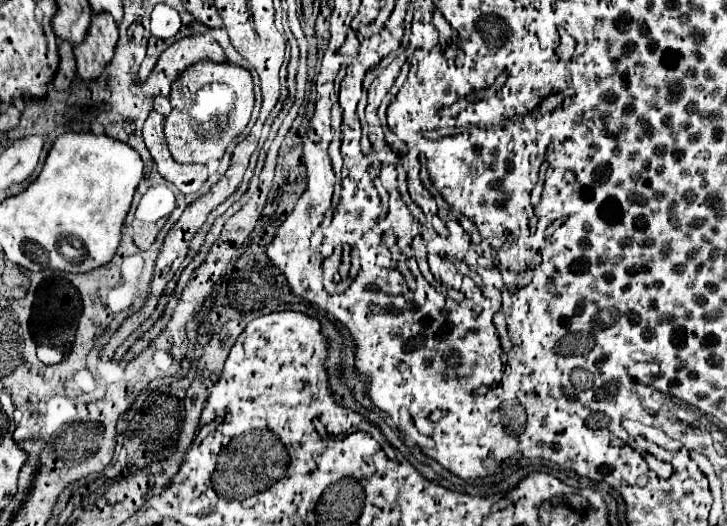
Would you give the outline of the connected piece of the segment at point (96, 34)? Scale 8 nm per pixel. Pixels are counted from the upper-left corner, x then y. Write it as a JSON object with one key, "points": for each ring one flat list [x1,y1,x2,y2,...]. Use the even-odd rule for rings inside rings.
{"points":[[95,14,91,16,91,26,83,42,75,44,75,60,77,60,77,76,81,80,95,80,101,70,111,62,119,32,113,16]]}

